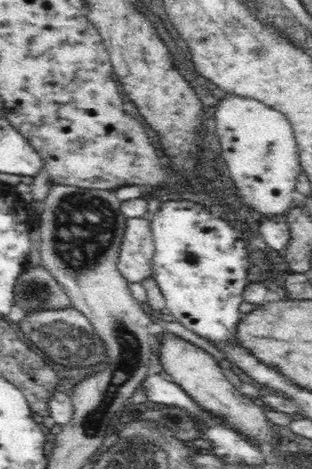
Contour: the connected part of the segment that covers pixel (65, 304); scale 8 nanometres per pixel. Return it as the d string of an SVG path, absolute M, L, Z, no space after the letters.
M38 265L26 267L26 275L22 275L22 287L18 287L18 307L28 315L38 309L68 309L74 305L50 271L46 271L44 265Z

